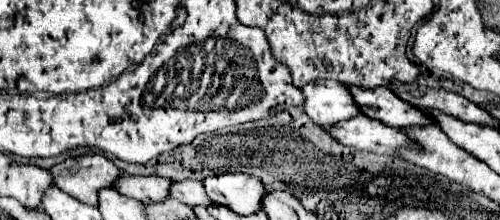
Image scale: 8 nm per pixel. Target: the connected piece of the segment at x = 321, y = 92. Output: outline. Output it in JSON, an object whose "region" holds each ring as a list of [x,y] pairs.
{"region":[[[312,81],[302,87],[302,93],[306,97],[306,113],[320,127],[362,115],[362,109],[350,95],[350,89],[338,81]]]}

